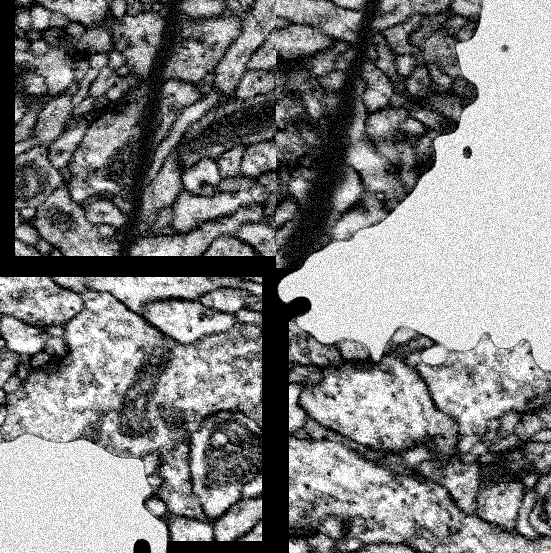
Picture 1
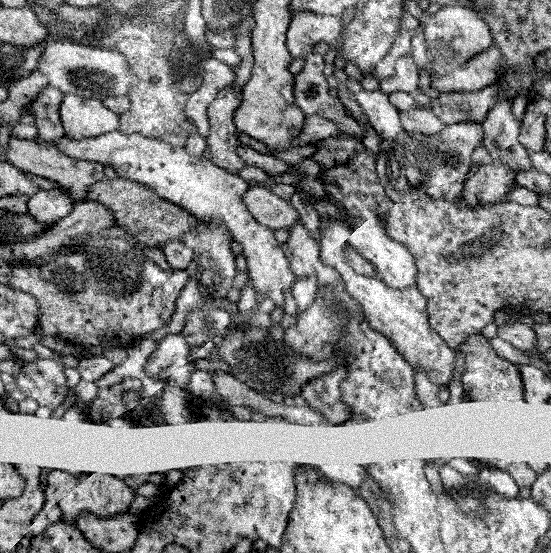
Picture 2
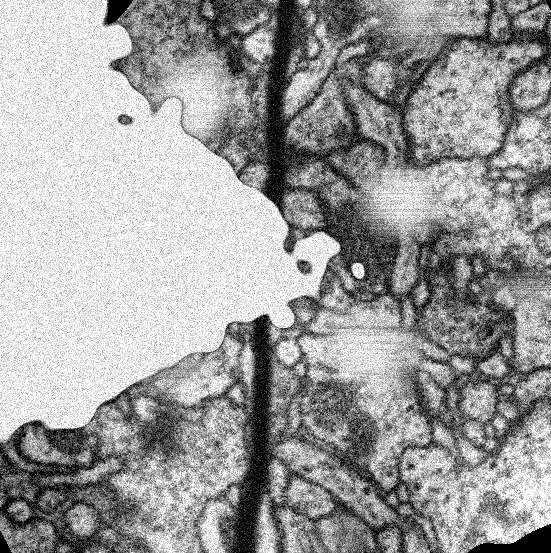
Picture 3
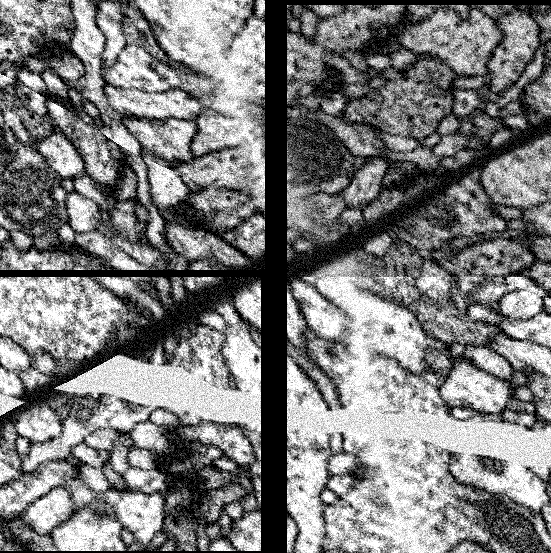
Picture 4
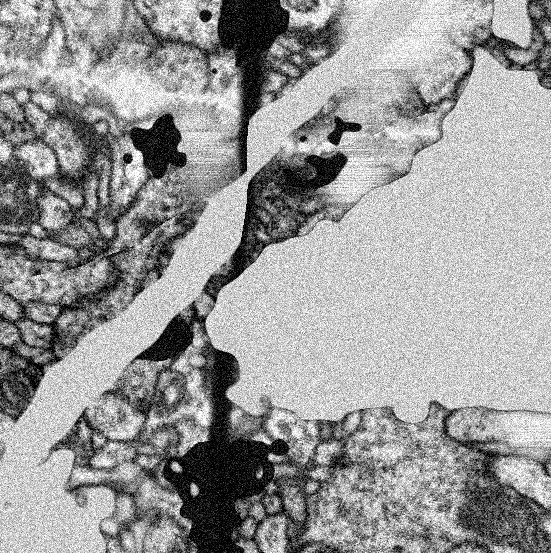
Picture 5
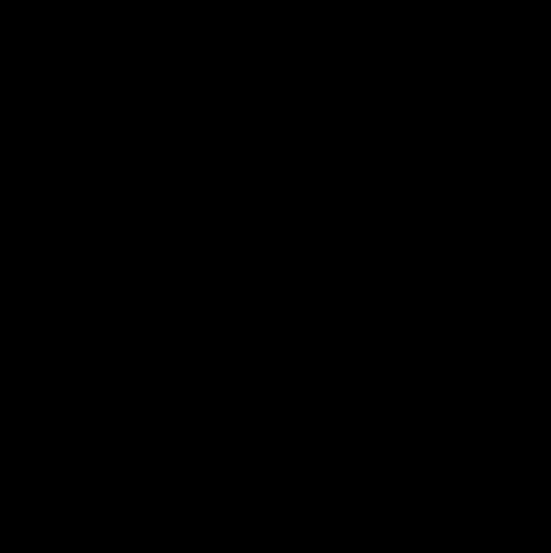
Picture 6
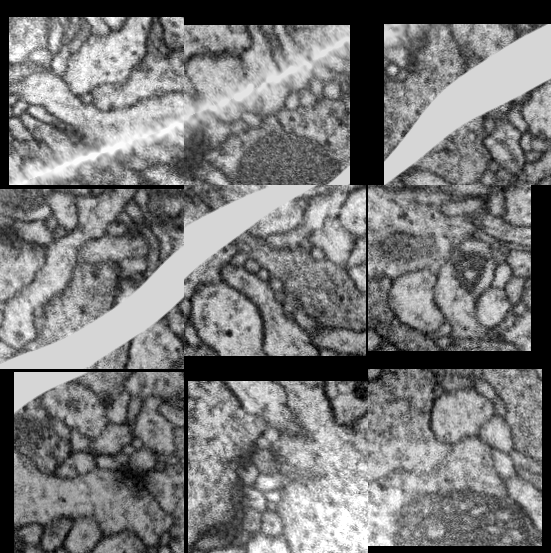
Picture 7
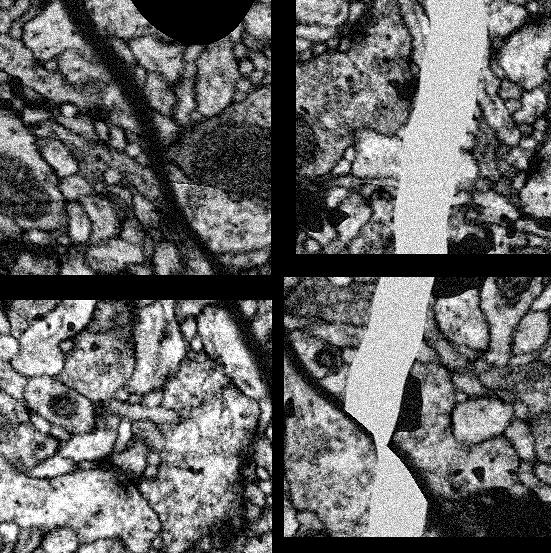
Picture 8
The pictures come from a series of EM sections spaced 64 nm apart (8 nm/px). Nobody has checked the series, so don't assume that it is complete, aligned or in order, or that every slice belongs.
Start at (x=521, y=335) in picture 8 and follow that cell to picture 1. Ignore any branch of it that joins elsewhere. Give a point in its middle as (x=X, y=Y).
(x=202, y=178)

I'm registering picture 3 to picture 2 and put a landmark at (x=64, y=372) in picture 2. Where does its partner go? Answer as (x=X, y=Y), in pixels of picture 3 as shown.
(x=454, y=394)

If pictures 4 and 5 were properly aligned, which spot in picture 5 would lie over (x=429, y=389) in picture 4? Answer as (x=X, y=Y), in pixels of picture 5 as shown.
(x=434, y=421)

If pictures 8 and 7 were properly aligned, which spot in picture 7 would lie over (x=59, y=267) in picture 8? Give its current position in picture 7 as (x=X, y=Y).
(x=44, y=261)

